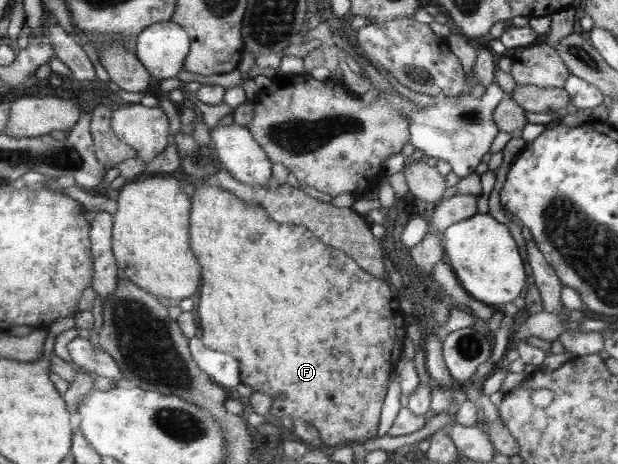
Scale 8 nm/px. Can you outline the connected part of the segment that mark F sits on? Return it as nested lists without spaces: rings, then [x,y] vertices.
[[[201,183],[196,187],[190,206],[190,246],[202,268],[202,286],[200,286],[200,308],[198,318],[202,327],[203,344],[212,350],[226,352],[240,361],[240,382],[248,384],[252,390],[267,394],[272,398],[270,414],[300,417],[314,425],[326,445],[343,445],[348,442],[364,443],[377,436],[380,410],[384,404],[384,396],[390,384],[390,373],[395,371],[401,359],[406,339],[406,315],[400,308],[397,293],[384,279],[378,279],[359,268],[356,262],[342,250],[323,244],[310,230],[304,226],[281,224],[274,222],[267,211],[258,203],[244,202],[232,192],[220,187],[220,184]]]

